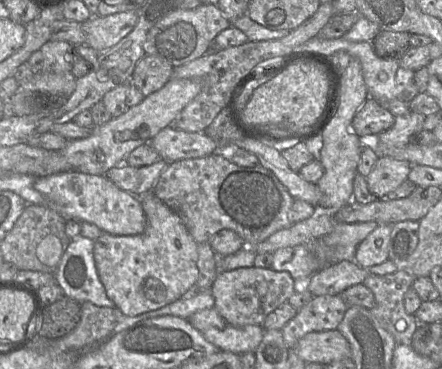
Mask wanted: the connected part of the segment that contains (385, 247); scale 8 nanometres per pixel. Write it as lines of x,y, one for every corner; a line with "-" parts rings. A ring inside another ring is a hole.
379,224
356,248
354,261
365,269
389,259
392,225

